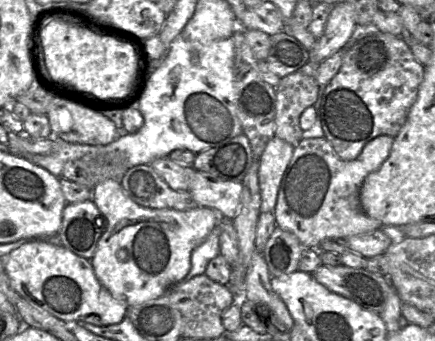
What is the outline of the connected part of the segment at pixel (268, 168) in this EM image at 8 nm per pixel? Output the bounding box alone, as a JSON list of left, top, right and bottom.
[259,136,295,213]

